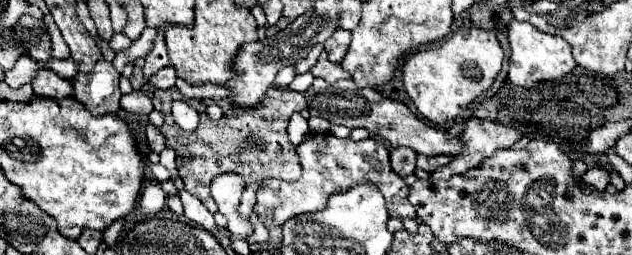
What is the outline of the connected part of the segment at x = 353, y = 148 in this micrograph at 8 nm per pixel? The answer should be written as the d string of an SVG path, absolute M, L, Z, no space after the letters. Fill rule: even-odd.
M311 133L309 139L305 139L305 143L297 147L297 155L303 167L301 179L297 179L295 183L281 179L265 179L265 185L257 193L255 211L265 225L269 223L283 225L295 215L325 209L329 195L343 193L355 187L355 183L359 183L361 179L373 179L373 183L379 187L379 191L385 197L389 217L399 217L399 219L415 217L415 209L407 201L407 185L391 169L389 149L385 147L385 143L375 141L373 137L363 141L353 141L353 139L337 139L331 133Z

